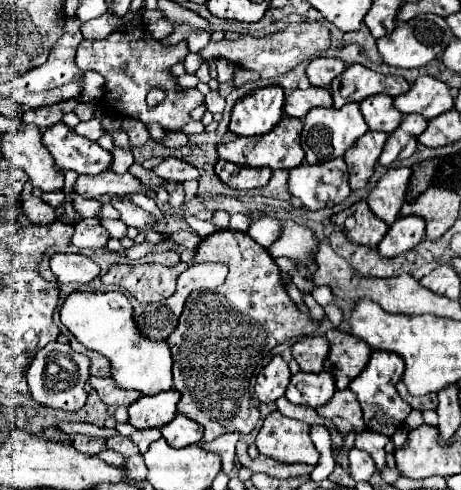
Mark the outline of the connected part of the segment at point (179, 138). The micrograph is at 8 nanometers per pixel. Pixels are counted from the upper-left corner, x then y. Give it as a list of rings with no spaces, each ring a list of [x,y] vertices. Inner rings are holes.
[[[166,133],[160,143],[164,147],[184,147],[188,143],[188,137],[184,133]]]

